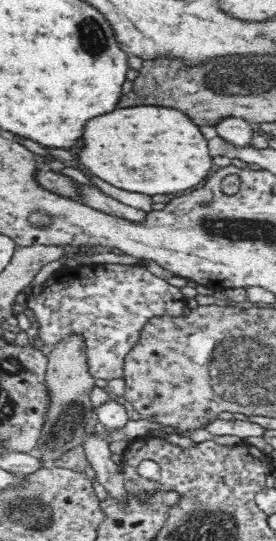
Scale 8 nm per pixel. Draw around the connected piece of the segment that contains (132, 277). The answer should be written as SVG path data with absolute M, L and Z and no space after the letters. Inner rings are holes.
M112 263L80 264L63 267L40 287L31 289L25 300L25 307L34 311L35 326L38 327L37 342L51 347L66 339L70 333L83 337L83 353L88 360L90 375L96 379L120 379L123 377L127 353L137 344L142 326L154 316L184 316L187 298L180 288L153 275L145 265L120 265Z

